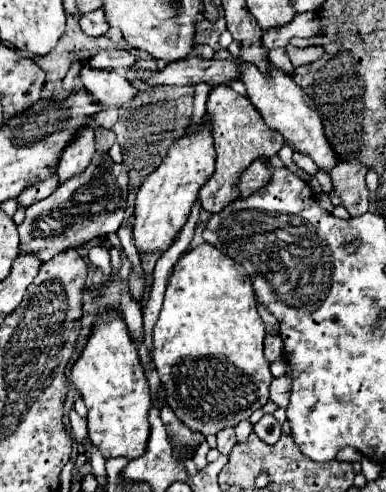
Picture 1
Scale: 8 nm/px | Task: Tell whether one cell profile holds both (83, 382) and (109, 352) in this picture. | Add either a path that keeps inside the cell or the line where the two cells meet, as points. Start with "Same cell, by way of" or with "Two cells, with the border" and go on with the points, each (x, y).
Same cell, by way of (95, 378)

